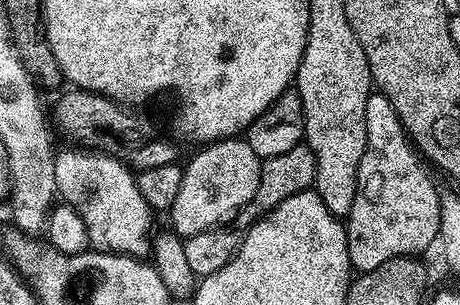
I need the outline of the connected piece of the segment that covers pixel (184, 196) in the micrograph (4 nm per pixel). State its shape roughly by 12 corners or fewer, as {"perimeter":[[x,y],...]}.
{"perimeter":[[246,138],[200,146],[169,212],[180,237],[230,224],[257,193]]}

